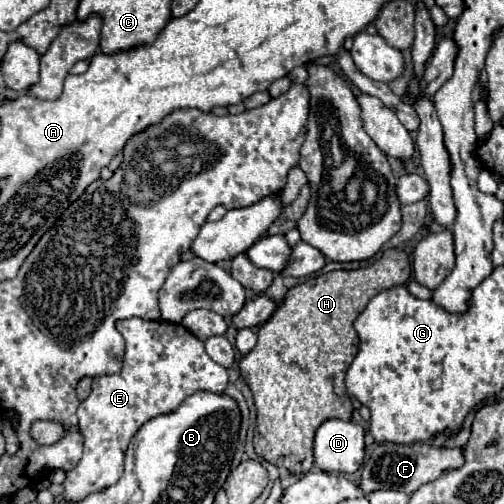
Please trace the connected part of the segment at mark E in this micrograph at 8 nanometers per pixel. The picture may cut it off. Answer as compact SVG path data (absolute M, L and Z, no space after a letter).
M118 320L118 332L126 340L122 370L112 376L98 376L92 394L78 406L78 430L84 436L84 454L78 466L66 472L64 498L78 502L92 492L116 484L124 470L124 452L140 426L160 414L174 412L196 392L222 394L228 386L228 372L204 352L204 342L182 324L164 320Z

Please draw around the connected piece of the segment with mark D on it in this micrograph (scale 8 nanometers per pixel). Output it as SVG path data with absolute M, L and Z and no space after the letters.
M326 420L316 430L314 462L324 472L352 474L366 456L364 428L352 420Z

